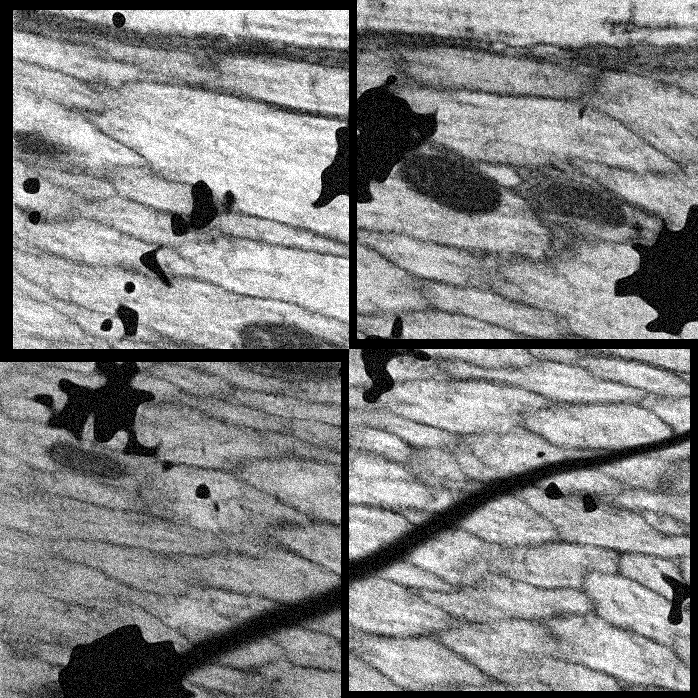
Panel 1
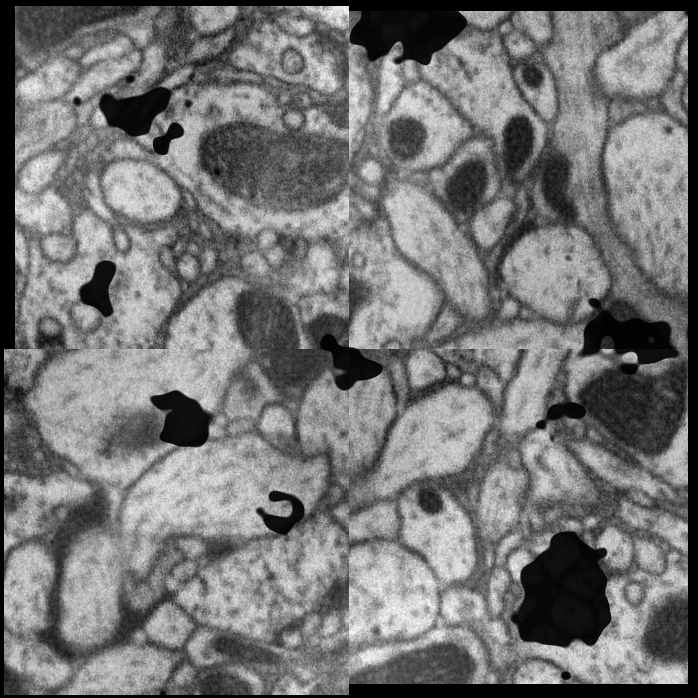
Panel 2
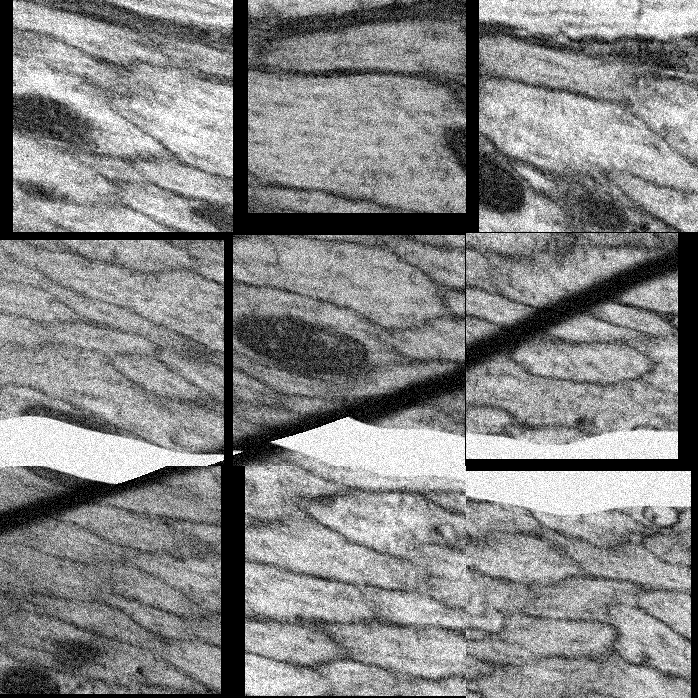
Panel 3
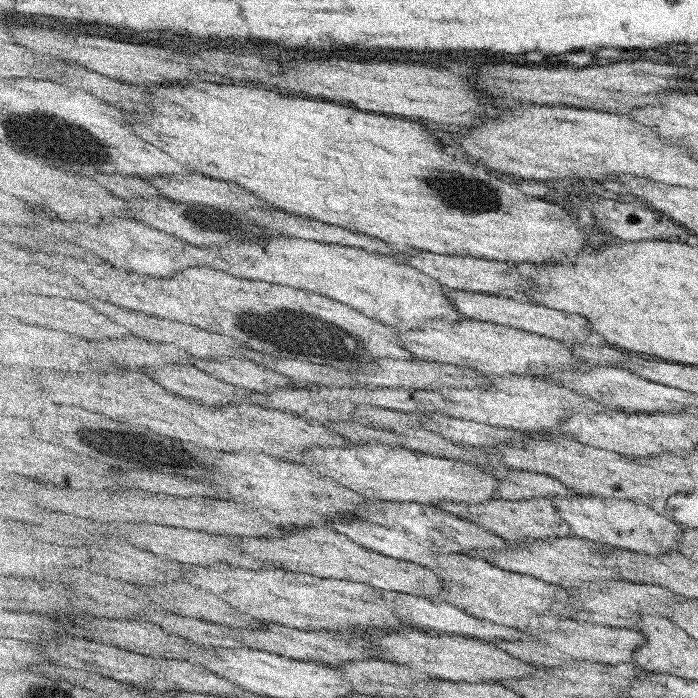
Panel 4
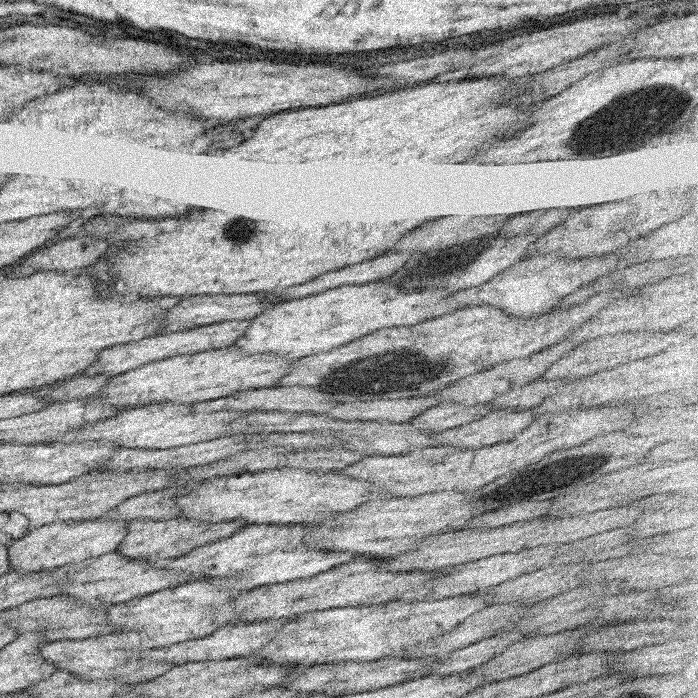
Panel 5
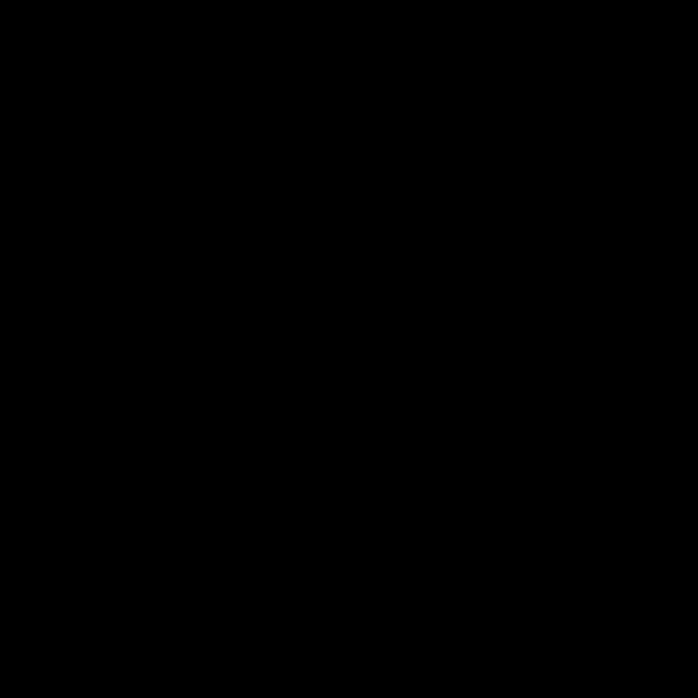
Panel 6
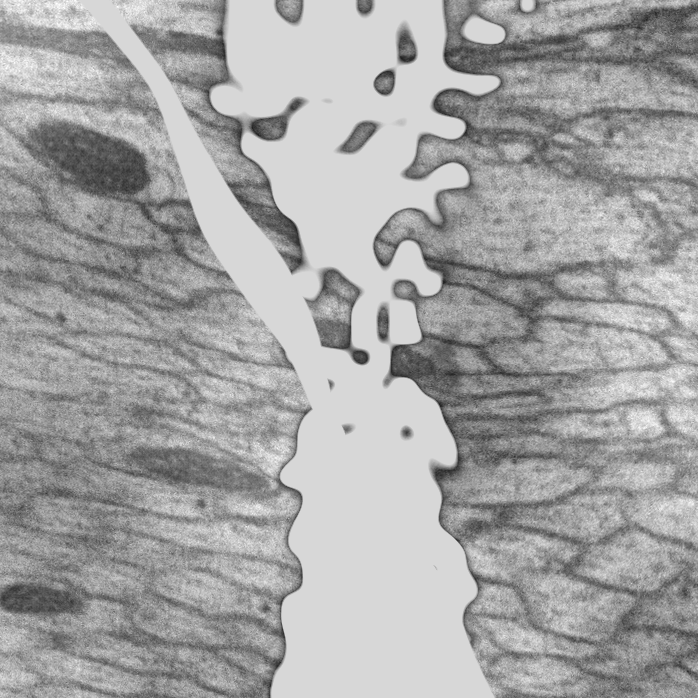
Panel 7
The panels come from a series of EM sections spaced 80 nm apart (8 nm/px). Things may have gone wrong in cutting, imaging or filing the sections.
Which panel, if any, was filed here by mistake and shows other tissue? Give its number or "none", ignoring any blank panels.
2

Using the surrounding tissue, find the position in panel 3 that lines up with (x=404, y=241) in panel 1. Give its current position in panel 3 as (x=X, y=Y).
(x=409, y=239)

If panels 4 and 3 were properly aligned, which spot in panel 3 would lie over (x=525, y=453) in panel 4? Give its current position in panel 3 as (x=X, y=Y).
(x=495, y=390)

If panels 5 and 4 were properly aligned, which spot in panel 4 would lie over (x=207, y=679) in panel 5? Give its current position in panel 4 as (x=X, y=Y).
(x=485, y=662)

